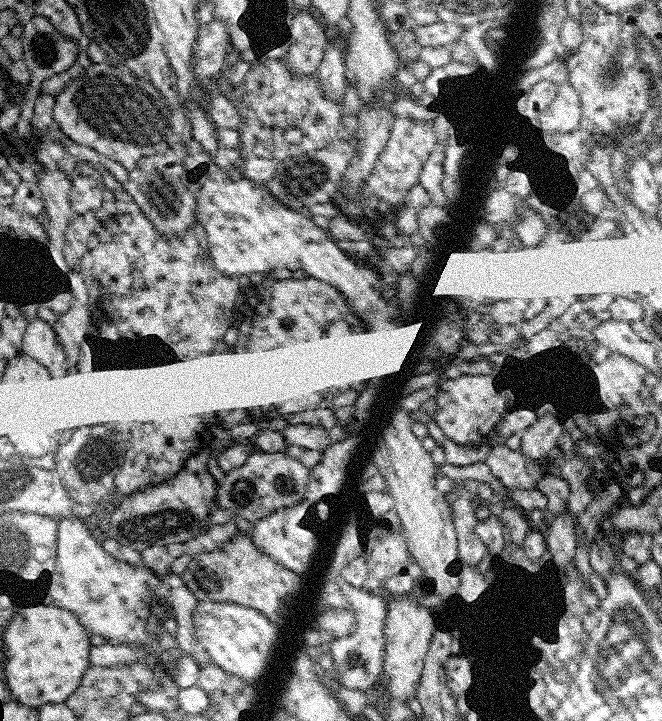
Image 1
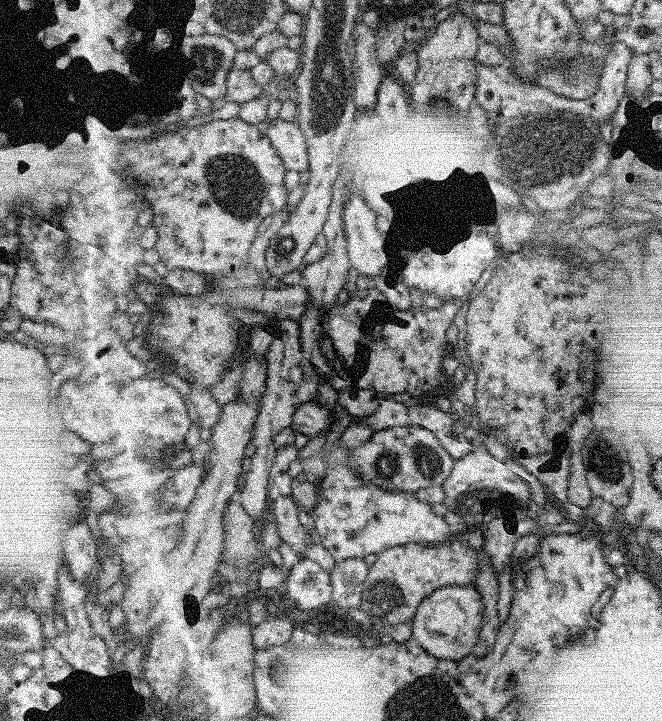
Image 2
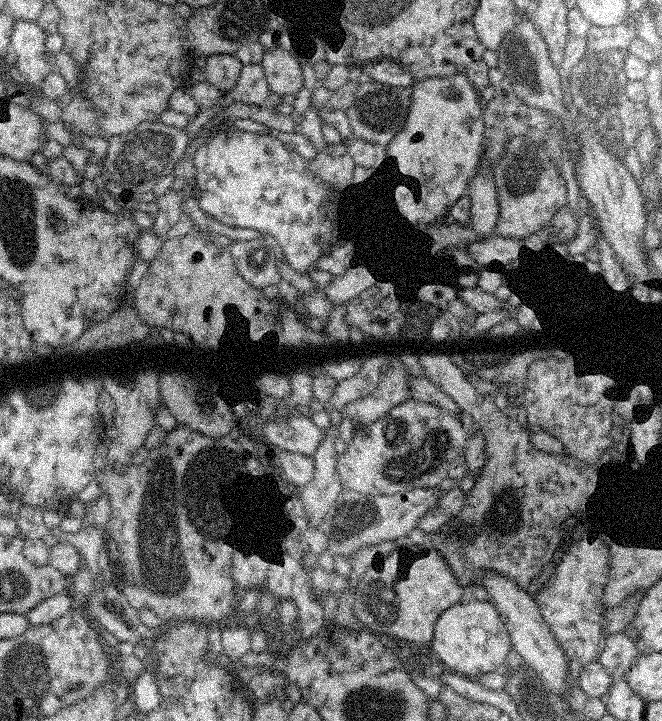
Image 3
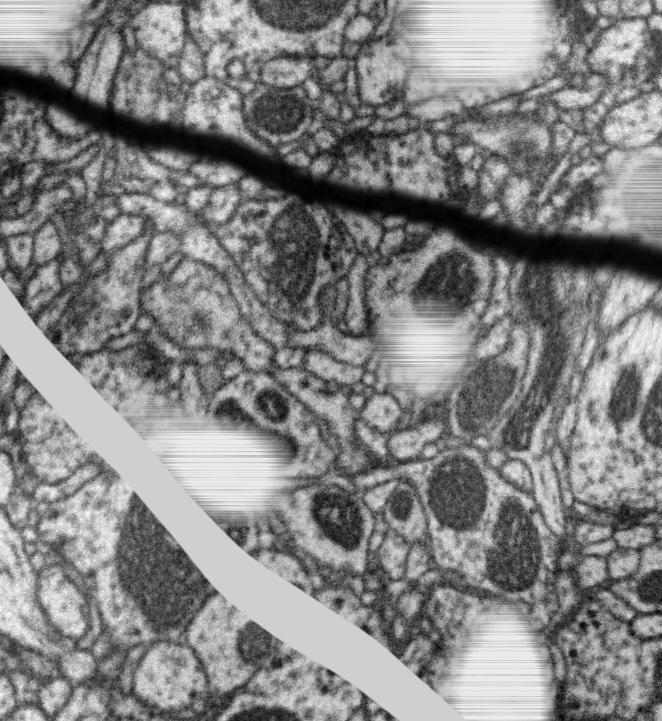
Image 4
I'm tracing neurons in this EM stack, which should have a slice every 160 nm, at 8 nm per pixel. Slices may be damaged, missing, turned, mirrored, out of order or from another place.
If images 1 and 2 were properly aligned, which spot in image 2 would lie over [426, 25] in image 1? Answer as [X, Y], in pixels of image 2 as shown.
[274, 45]

